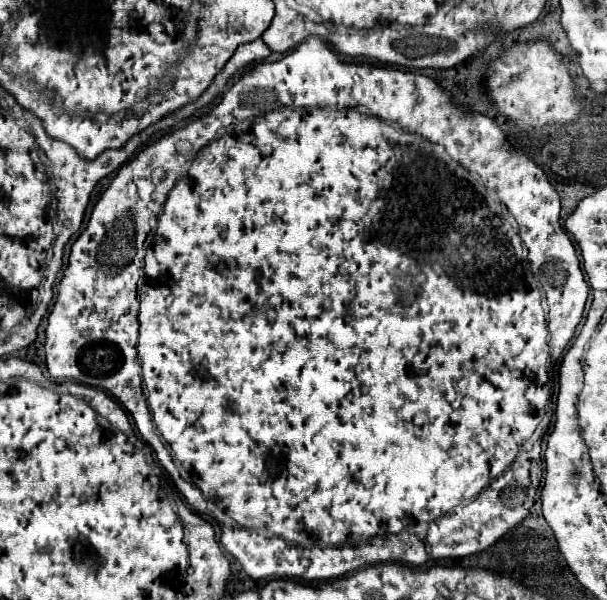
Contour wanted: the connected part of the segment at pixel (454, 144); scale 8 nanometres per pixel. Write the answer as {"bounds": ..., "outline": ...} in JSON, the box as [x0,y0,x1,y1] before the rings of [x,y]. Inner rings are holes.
{"bounds":[45,37,589,583],"outline":[[[309,37],[309,39],[307,39],[307,41],[305,41],[305,43],[301,43],[301,45],[299,45],[299,47],[297,47],[297,49],[295,49],[295,51],[290,51],[290,52],[289,52],[289,53],[288,53],[288,54],[287,54],[287,55],[285,55],[285,57],[283,57],[283,59],[279,59],[279,61],[273,61],[273,63],[255,63],[255,65],[253,65],[253,67],[249,67],[249,69],[247,69],[247,71],[245,71],[245,73],[243,73],[243,75],[241,75],[241,79],[239,79],[239,81],[237,81],[237,83],[235,83],[235,85],[231,85],[231,87],[229,87],[229,89],[227,89],[227,91],[225,91],[225,93],[223,93],[223,95],[221,95],[221,99],[219,99],[219,101],[217,101],[217,103],[215,103],[215,105],[213,105],[213,107],[211,107],[211,111],[209,111],[209,113],[207,113],[207,115],[201,115],[201,117],[197,117],[197,119],[193,119],[193,121],[189,121],[189,123],[187,123],[187,125],[185,125],[185,127],[181,127],[181,129],[175,129],[175,131],[171,131],[171,133],[167,133],[167,135],[163,135],[163,137],[161,137],[161,139],[157,139],[157,141],[153,141],[153,143],[149,143],[149,145],[145,145],[145,147],[143,147],[143,149],[141,149],[141,151],[139,151],[139,153],[137,153],[137,155],[135,155],[135,157],[133,157],[133,159],[131,159],[131,161],[129,161],[129,163],[125,163],[125,165],[123,165],[123,167],[121,167],[121,169],[119,169],[119,171],[117,171],[117,175],[115,175],[115,179],[113,179],[113,181],[111,181],[111,185],[109,185],[109,187],[107,187],[107,191],[105,191],[105,193],[103,193],[103,195],[101,195],[101,199],[99,199],[99,201],[97,201],[97,205],[95,205],[95,207],[93,207],[93,213],[91,213],[91,217],[89,217],[89,223],[87,223],[87,227],[85,227],[85,231],[83,231],[83,233],[81,233],[81,235],[79,235],[79,237],[77,237],[77,241],[75,241],[75,243],[73,243],[73,247],[71,247],[71,255],[69,255],[69,265],[67,265],[67,269],[65,269],[65,275],[63,275],[63,279],[61,279],[61,285],[59,285],[59,295],[57,295],[57,301],[55,301],[55,305],[53,305],[53,311],[51,311],[51,313],[49,313],[49,319],[47,319],[47,329],[45,329],[45,333],[47,333],[47,341],[45,341],[45,355],[47,355],[47,371],[49,371],[49,375],[51,375],[51,377],[53,377],[53,379],[73,379],[73,381],[77,381],[77,383],[83,383],[83,385],[91,385],[91,387],[97,387],[97,389],[103,389],[103,391],[107,391],[107,393],[109,393],[109,395],[113,395],[113,397],[115,397],[115,399],[117,399],[117,401],[119,401],[119,403],[121,403],[121,405],[123,405],[123,407],[125,407],[125,409],[127,409],[127,411],[129,411],[129,413],[131,413],[131,417],[133,417],[133,421],[135,421],[135,423],[137,423],[137,429],[139,429],[139,433],[141,433],[141,437],[143,437],[143,439],[145,439],[145,441],[147,441],[147,443],[149,443],[149,445],[151,445],[151,449],[153,449],[153,451],[155,451],[155,455],[157,455],[157,459],[159,459],[159,463],[161,463],[161,465],[163,465],[163,467],[165,467],[165,469],[167,469],[167,471],[169,471],[169,475],[171,475],[171,479],[173,479],[173,483],[175,483],[175,487],[177,487],[177,489],[179,489],[179,493],[181,493],[181,495],[183,495],[183,497],[185,497],[185,499],[187,499],[187,503],[189,503],[189,505],[191,505],[191,507],[193,507],[193,509],[195,509],[195,511],[196,511],[196,512],[198,512],[198,513],[205,513],[205,510],[206,510],[206,509],[207,509],[207,505],[208,505],[208,503],[210,503],[210,502],[211,502],[211,503],[213,503],[213,505],[217,505],[217,507],[219,507],[219,509],[221,509],[221,511],[225,511],[225,513],[227,513],[227,515],[229,515],[229,517],[231,517],[231,519],[235,519],[235,521],[237,521],[237,523],[239,523],[239,525],[243,525],[243,527],[247,527],[247,529],[241,529],[241,527],[239,527],[239,545],[225,545],[225,549],[227,549],[227,551],[229,551],[229,553],[231,553],[231,555],[233,555],[233,557],[235,557],[235,559],[237,559],[237,561],[239,561],[239,563],[241,563],[241,565],[243,565],[243,569],[245,569],[245,573],[247,573],[247,575],[249,575],[249,577],[253,577],[253,579],[271,579],[271,577],[289,577],[289,579],[303,579],[303,581],[307,581],[307,583],[311,583],[311,581],[327,581],[327,579],[337,579],[337,577],[345,577],[345,575],[349,575],[349,573],[353,573],[353,571],[357,571],[357,569],[363,569],[363,567],[367,567],[367,565],[377,565],[377,563],[387,563],[387,561],[399,561],[399,563],[409,563],[409,565],[423,565],[423,563],[427,563],[427,561],[437,561],[437,559],[459,559],[459,557],[467,557],[467,555],[475,555],[475,553],[481,553],[481,551],[483,551],[483,549],[487,549],[487,547],[491,547],[491,545],[493,545],[493,543],[495,543],[495,541],[497,541],[497,539],[499,539],[499,537],[503,537],[503,535],[505,535],[505,533],[507,533],[507,531],[509,531],[509,529],[513,529],[513,527],[515,527],[515,525],[517,525],[517,523],[521,523],[521,521],[523,521],[523,519],[525,519],[525,517],[527,517],[527,515],[529,515],[529,511],[531,511],[531,507],[533,507],[533,503],[535,503],[535,493],[537,493],[537,489],[535,489],[535,487],[540,487],[540,485],[541,485],[541,482],[542,482],[542,480],[541,480],[541,479],[542,479],[542,472],[543,472],[543,467],[542,467],[542,465],[541,465],[541,464],[538,464],[538,463],[537,463],[537,462],[536,462],[536,461],[539,461],[539,457],[541,457],[541,455],[539,455],[539,453],[541,453],[541,438],[542,438],[542,437],[543,437],[543,435],[544,435],[544,431],[545,431],[545,430],[544,430],[544,429],[543,429],[543,428],[541,428],[541,429],[540,429],[540,427],[539,427],[539,428],[538,428],[538,431],[537,431],[537,430],[536,430],[536,429],[535,429],[535,427],[538,427],[538,425],[539,425],[539,421],[541,421],[541,417],[542,417],[542,419],[543,419],[543,418],[545,418],[545,417],[551,417],[551,416],[552,416],[552,414],[550,414],[550,413],[545,413],[545,401],[549,401],[549,397],[551,397],[551,394],[552,394],[552,393],[551,393],[551,381],[552,381],[552,383],[553,383],[553,380],[555,380],[555,378],[554,378],[554,377],[552,377],[552,376],[555,376],[555,375],[556,375],[556,374],[555,374],[555,372],[553,372],[553,371],[552,371],[552,369],[551,369],[551,367],[550,367],[550,366],[551,366],[551,365],[553,365],[553,364],[554,364],[554,362],[556,362],[556,360],[553,360],[553,359],[552,359],[552,357],[551,357],[551,355],[549,355],[549,353],[550,353],[550,348],[549,348],[549,345],[551,345],[551,349],[553,349],[553,357],[557,357],[557,359],[559,359],[559,357],[561,357],[561,355],[563,355],[563,353],[565,353],[565,349],[567,349],[567,345],[569,345],[569,341],[571,341],[571,339],[573,339],[573,335],[575,335],[575,329],[577,329],[577,325],[579,325],[579,321],[581,321],[581,313],[583,313],[583,307],[585,307],[585,301],[587,301],[587,295],[589,295],[589,285],[587,285],[587,283],[585,283],[585,281],[583,281],[583,273],[581,273],[581,269],[579,269],[579,259],[577,259],[577,255],[575,255],[575,247],[573,247],[573,243],[571,243],[571,239],[569,239],[569,235],[567,235],[567,233],[565,233],[565,231],[563,231],[563,229],[561,229],[561,225],[559,225],[559,211],[561,211],[561,205],[559,205],[559,195],[557,195],[557,191],[555,191],[555,189],[553,189],[553,185],[551,185],[551,183],[549,183],[549,181],[547,181],[547,177],[545,177],[545,173],[543,173],[543,169],[541,169],[541,167],[539,167],[539,165],[537,165],[537,163],[535,163],[535,161],[531,161],[531,159],[529,159],[529,157],[527,157],[527,155],[525,155],[525,153],[523,153],[523,151],[517,151],[517,149],[515,149],[515,147],[513,147],[513,145],[511,145],[511,143],[509,143],[509,141],[507,141],[507,135],[505,135],[505,133],[503,133],[503,131],[501,131],[501,127],[499,127],[499,125],[497,125],[497,123],[495,123],[495,121],[493,121],[493,119],[491,119],[491,117],[487,117],[487,115],[481,115],[481,113],[475,113],[475,111],[465,111],[465,109],[461,109],[461,107],[459,107],[459,103],[455,103],[455,99],[453,99],[453,95],[451,95],[451,93],[449,93],[449,91],[445,91],[445,89],[443,89],[443,87],[441,87],[441,85],[439,85],[439,83],[437,83],[437,81],[435,81],[435,79],[431,79],[431,77],[425,77],[425,75],[419,75],[419,73],[409,73],[409,71],[399,71],[399,69],[391,69],[391,67],[381,67],[381,65],[369,65],[369,63],[359,63],[359,61],[355,61],[355,63],[349,63],[349,61],[343,61],[343,57],[341,57],[341,55],[339,55],[339,53],[335,53],[335,49],[331,49],[331,45],[329,45],[329,43],[327,43],[327,41],[323,41],[323,39],[319,39],[319,37]],[[329,105],[339,105],[339,107],[341,107],[341,109],[297,109],[297,111],[295,111],[295,109],[283,109],[283,107],[329,107]],[[355,109],[365,109],[365,111],[367,111],[367,113],[371,113],[371,115],[375,115],[375,117],[365,117],[365,115],[363,115],[363,113],[359,113],[359,111],[355,111]],[[377,117],[379,117],[379,119],[383,119],[383,121],[385,121],[385,122],[388,122],[388,124],[389,124],[389,123],[393,123],[393,122],[395,122],[395,123],[396,123],[396,129],[395,129],[395,127],[391,127],[391,125],[387,125],[387,123],[383,123],[383,121],[377,121]],[[227,125],[231,125],[231,127],[229,127],[229,129],[227,129],[227,131],[225,131],[225,133],[223,133],[223,135],[221,135],[221,137],[217,137],[217,133],[219,133],[219,129],[221,129],[221,127],[227,127]],[[185,161],[189,161],[189,163],[191,163],[191,167],[189,167],[189,171],[187,171],[187,175],[183,175],[183,177],[181,177],[181,165],[185,165]],[[499,199],[501,199],[501,203],[505,203],[505,205],[507,205],[507,209],[509,209],[509,211],[511,211],[511,215],[513,215],[513,217],[515,217],[515,221],[517,221],[517,223],[515,223],[515,221],[513,221],[513,219],[509,219],[509,215],[507,215],[507,209],[505,209],[505,205],[501,205],[501,203],[499,203]],[[465,499],[473,499],[473,501],[471,501],[471,503],[469,503],[469,505],[465,505],[465,507],[459,507],[459,509],[455,509],[455,511],[453,511],[453,513],[451,513],[451,515],[445,515],[445,517],[441,517],[441,515],[443,515],[443,513],[447,513],[447,511],[449,511],[449,509],[453,509],[453,507],[455,507],[455,505],[459,505],[459,503],[461,503],[461,501],[465,501]],[[357,503],[381,503],[381,507],[367,507],[367,505],[361,505],[361,507],[357,507]],[[415,523],[429,523],[429,529],[427,529],[427,533],[425,533],[425,535],[411,535],[411,533],[405,533],[405,531],[403,531],[403,529],[407,529],[407,527],[411,527],[411,525],[415,525]],[[301,545],[341,545],[341,547],[325,547],[325,549],[321,549],[321,547],[301,547]]]}

